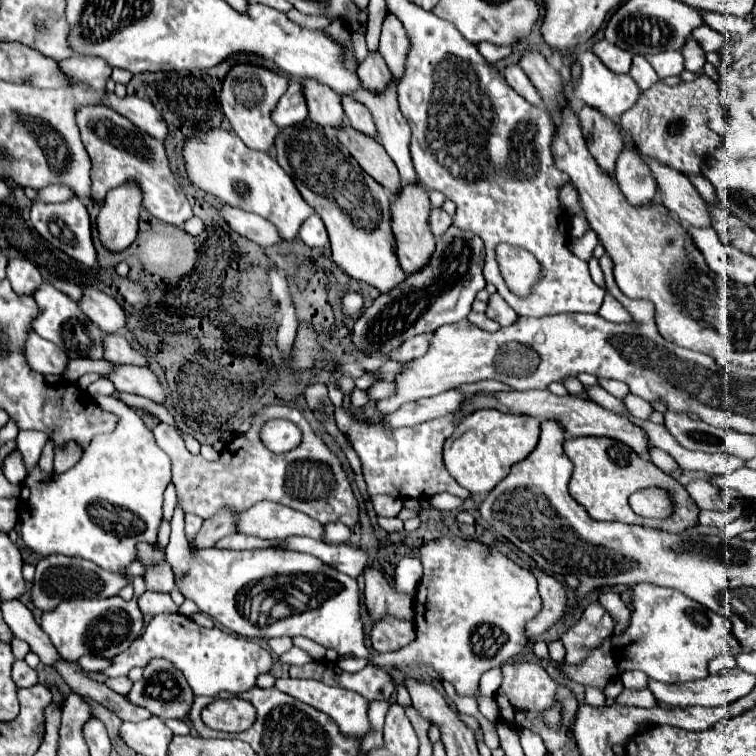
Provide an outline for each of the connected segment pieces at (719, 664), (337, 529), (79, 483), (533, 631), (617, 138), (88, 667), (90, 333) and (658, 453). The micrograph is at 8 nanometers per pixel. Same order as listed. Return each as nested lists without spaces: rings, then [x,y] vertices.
[[[716,657],[710,661],[710,673],[720,673],[724,669],[730,669],[730,667],[736,667],[734,665],[734,659],[732,657]]]
[[[328,523],[324,527],[324,541],[328,543],[346,543],[348,537],[350,537],[350,529],[342,523]]]
[[[98,397],[98,405],[118,417],[118,425],[110,435],[96,437],[84,451],[82,459],[62,475],[42,473],[32,469],[20,495],[20,535],[24,543],[42,557],[52,553],[88,559],[106,571],[126,575],[126,567],[136,561],[136,545],[140,541],[156,545],[158,527],[162,523],[162,499],[172,481],[172,463],[166,453],[156,445],[152,431],[144,425],[142,417],[116,397]]]
[[[530,567],[530,571],[538,579],[540,597],[542,597],[540,617],[534,617],[526,625],[526,631],[530,633],[530,639],[536,639],[544,631],[548,631],[552,625],[556,625],[556,621],[562,619],[562,615],[568,609],[568,597],[566,597],[564,583],[558,581],[554,575],[548,575],[542,569],[532,569],[532,567]]]
[[[588,105],[580,109],[578,117],[584,131],[584,139],[588,143],[588,151],[604,171],[614,173],[616,157],[624,147],[618,123],[604,117],[602,113],[596,113],[596,109],[588,109]]]
[[[84,655],[80,659],[80,667],[84,671],[104,671],[108,665],[110,665],[110,661],[102,659],[102,657],[88,657],[88,655]]]
[[[50,283],[40,285],[40,289],[36,289],[36,293],[32,293],[32,297],[38,305],[38,315],[36,315],[36,321],[32,321],[32,329],[40,337],[52,341],[60,349],[64,349],[64,353],[72,353],[72,357],[104,359],[104,355],[102,355],[102,329],[80,311],[76,301],[72,301],[62,291],[54,289]]]
[[[651,445],[649,449],[649,455],[652,463],[654,463],[666,474],[672,474],[671,476],[673,476],[674,478],[680,475],[680,467],[675,462],[675,460],[665,451]]]

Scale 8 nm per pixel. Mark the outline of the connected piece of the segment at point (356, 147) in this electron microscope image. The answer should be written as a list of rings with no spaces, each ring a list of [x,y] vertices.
[[[352,125],[336,129],[336,137],[372,179],[388,187],[392,193],[400,191],[400,175],[396,173],[396,165],[392,165],[388,153],[384,153],[384,147],[374,137],[364,137],[364,133],[352,129]]]

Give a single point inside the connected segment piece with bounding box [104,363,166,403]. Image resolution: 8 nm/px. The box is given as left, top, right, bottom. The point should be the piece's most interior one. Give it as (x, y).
(140, 380)

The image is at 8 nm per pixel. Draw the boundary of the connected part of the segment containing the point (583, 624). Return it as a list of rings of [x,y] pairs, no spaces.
[[[592,603],[584,609],[582,619],[562,635],[566,647],[566,661],[570,665],[580,665],[588,657],[588,653],[604,639],[608,639],[614,631],[612,617],[600,607],[600,603]]]

